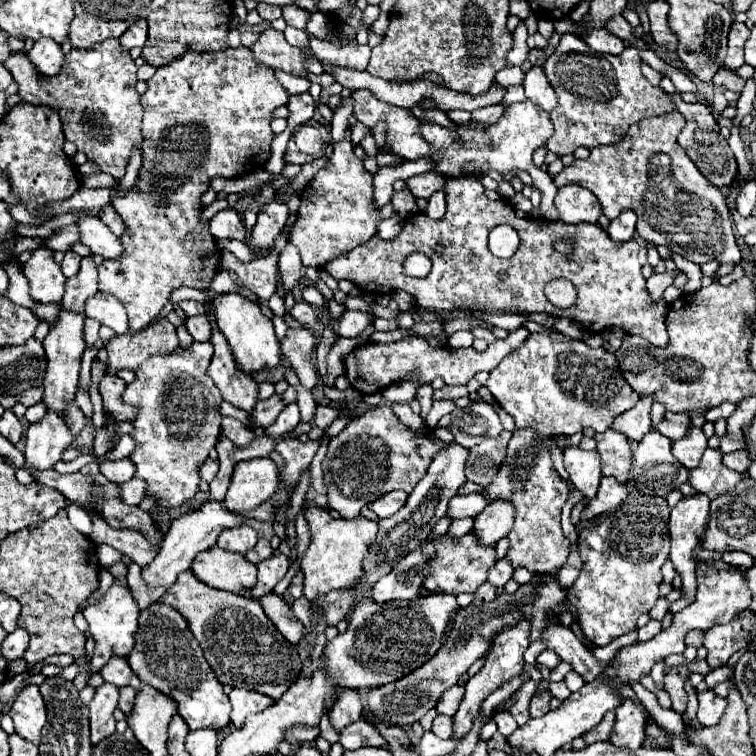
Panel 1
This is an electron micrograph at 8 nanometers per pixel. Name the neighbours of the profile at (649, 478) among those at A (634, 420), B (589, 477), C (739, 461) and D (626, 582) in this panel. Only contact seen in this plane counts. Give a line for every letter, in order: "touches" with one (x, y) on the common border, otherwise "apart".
A: touches (645, 434)
B: apart
C: apart
D: touches (651, 495)

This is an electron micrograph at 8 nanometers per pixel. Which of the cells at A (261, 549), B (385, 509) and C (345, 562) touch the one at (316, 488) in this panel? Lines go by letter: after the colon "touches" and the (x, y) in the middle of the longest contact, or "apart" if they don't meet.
A: apart
B: apart
C: touches (316, 504)

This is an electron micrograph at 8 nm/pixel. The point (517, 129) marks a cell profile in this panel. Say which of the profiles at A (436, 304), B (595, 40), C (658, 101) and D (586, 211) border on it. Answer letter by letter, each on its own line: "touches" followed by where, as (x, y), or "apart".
A: touches (459, 177)
B: apart
C: touches (553, 129)
D: touches (554, 204)

